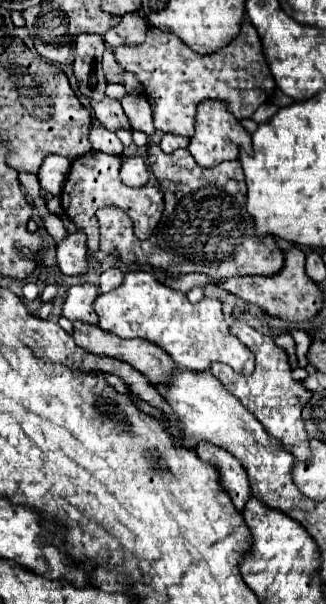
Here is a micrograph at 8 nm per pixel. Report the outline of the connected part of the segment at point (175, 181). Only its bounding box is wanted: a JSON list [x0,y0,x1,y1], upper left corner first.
[96,147,284,279]

